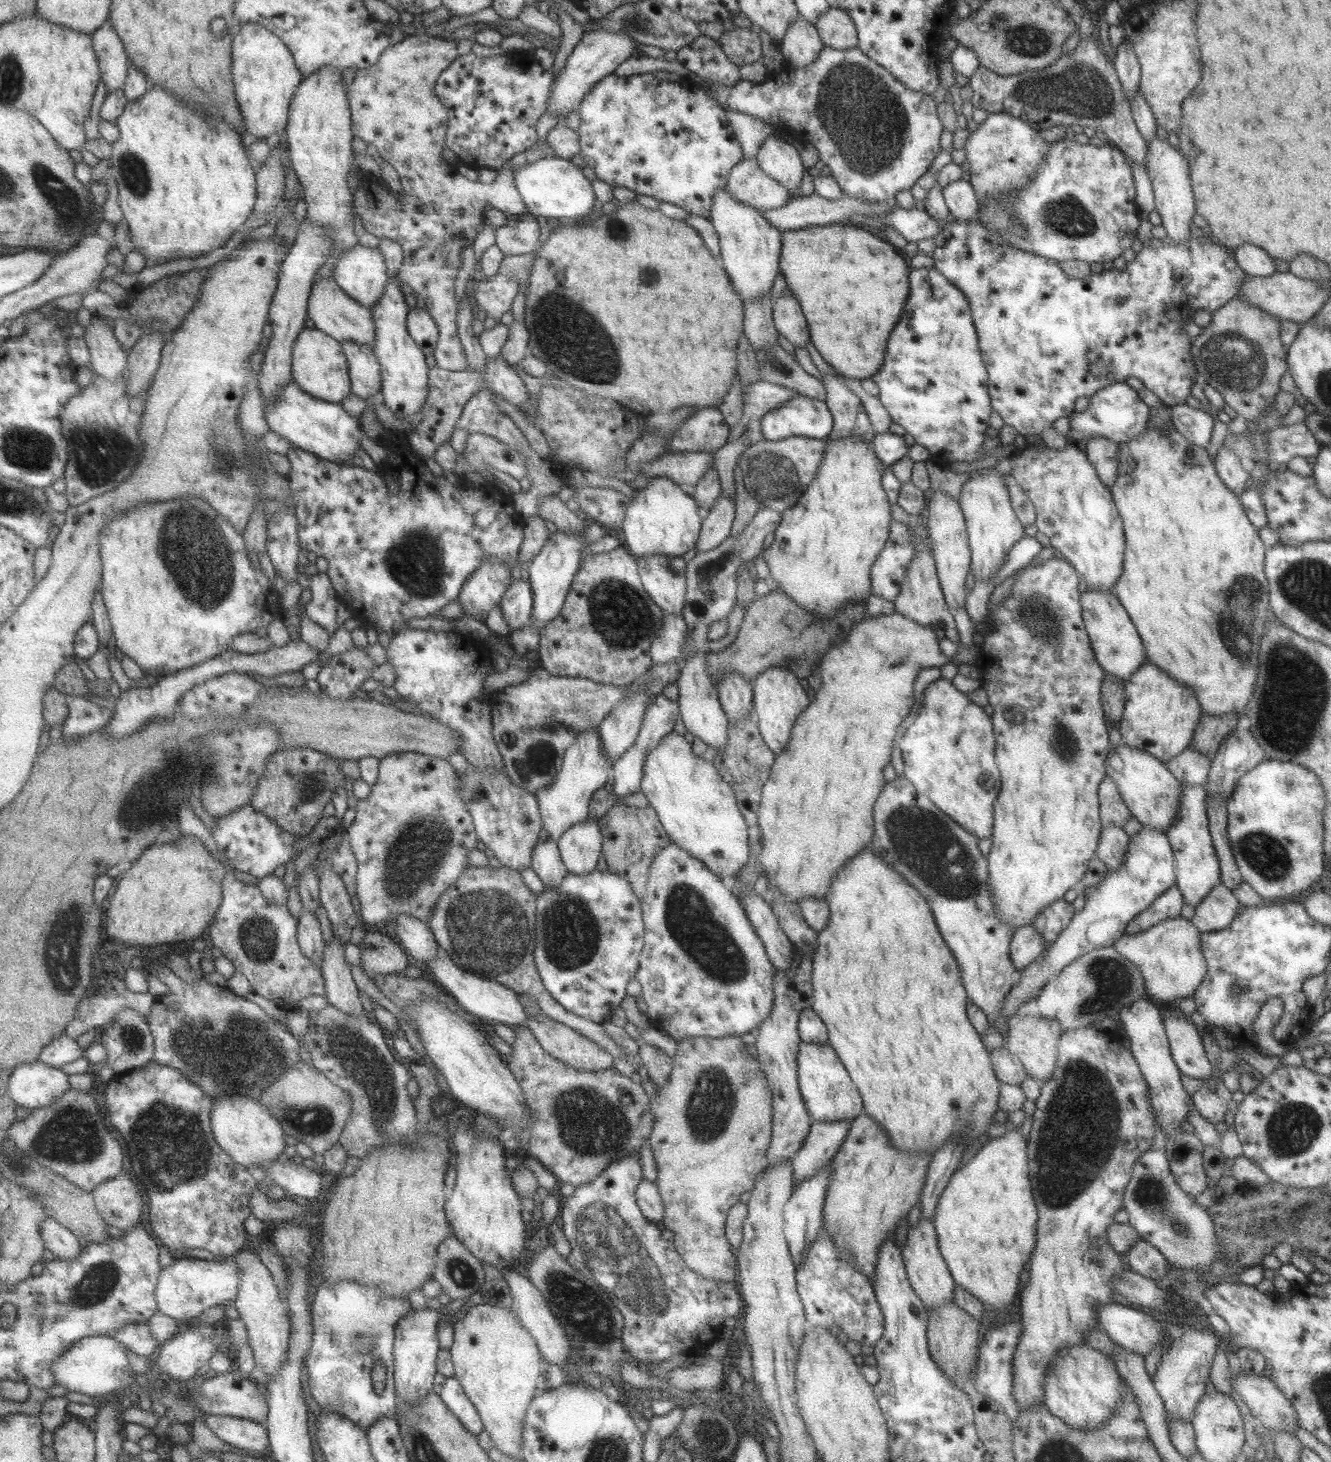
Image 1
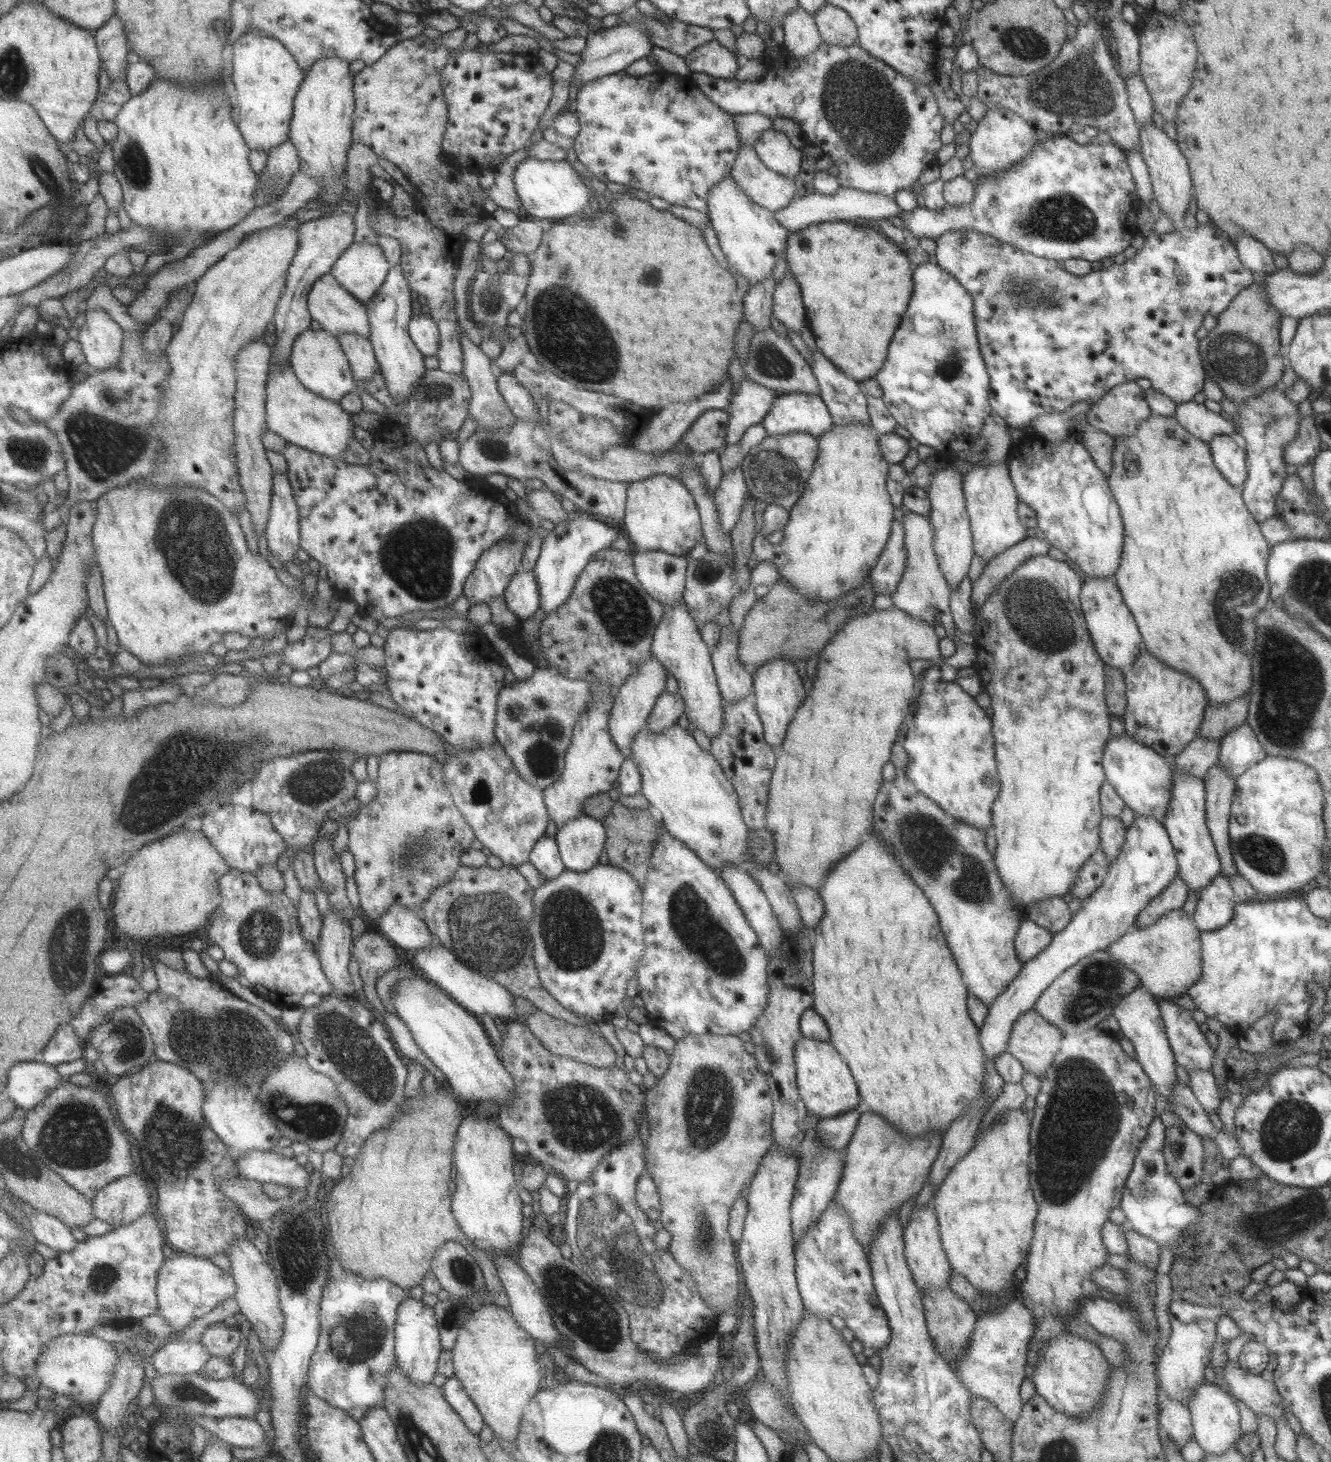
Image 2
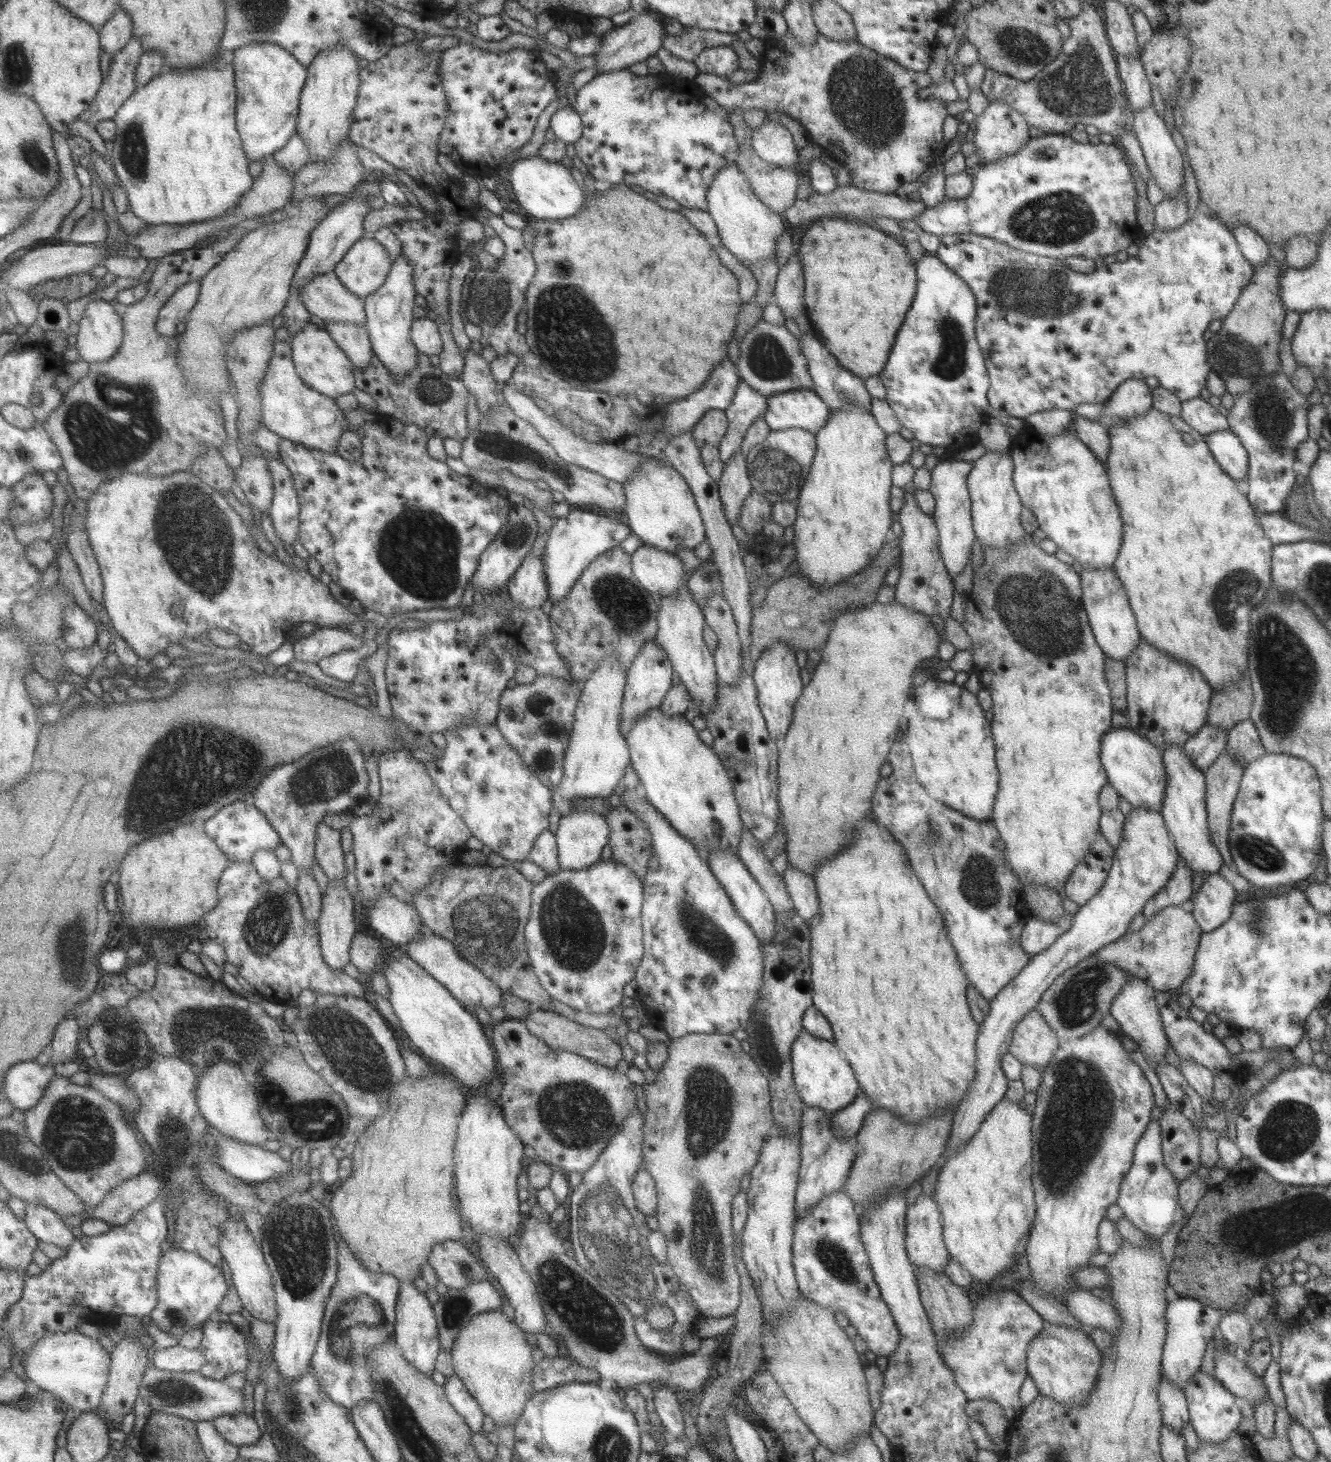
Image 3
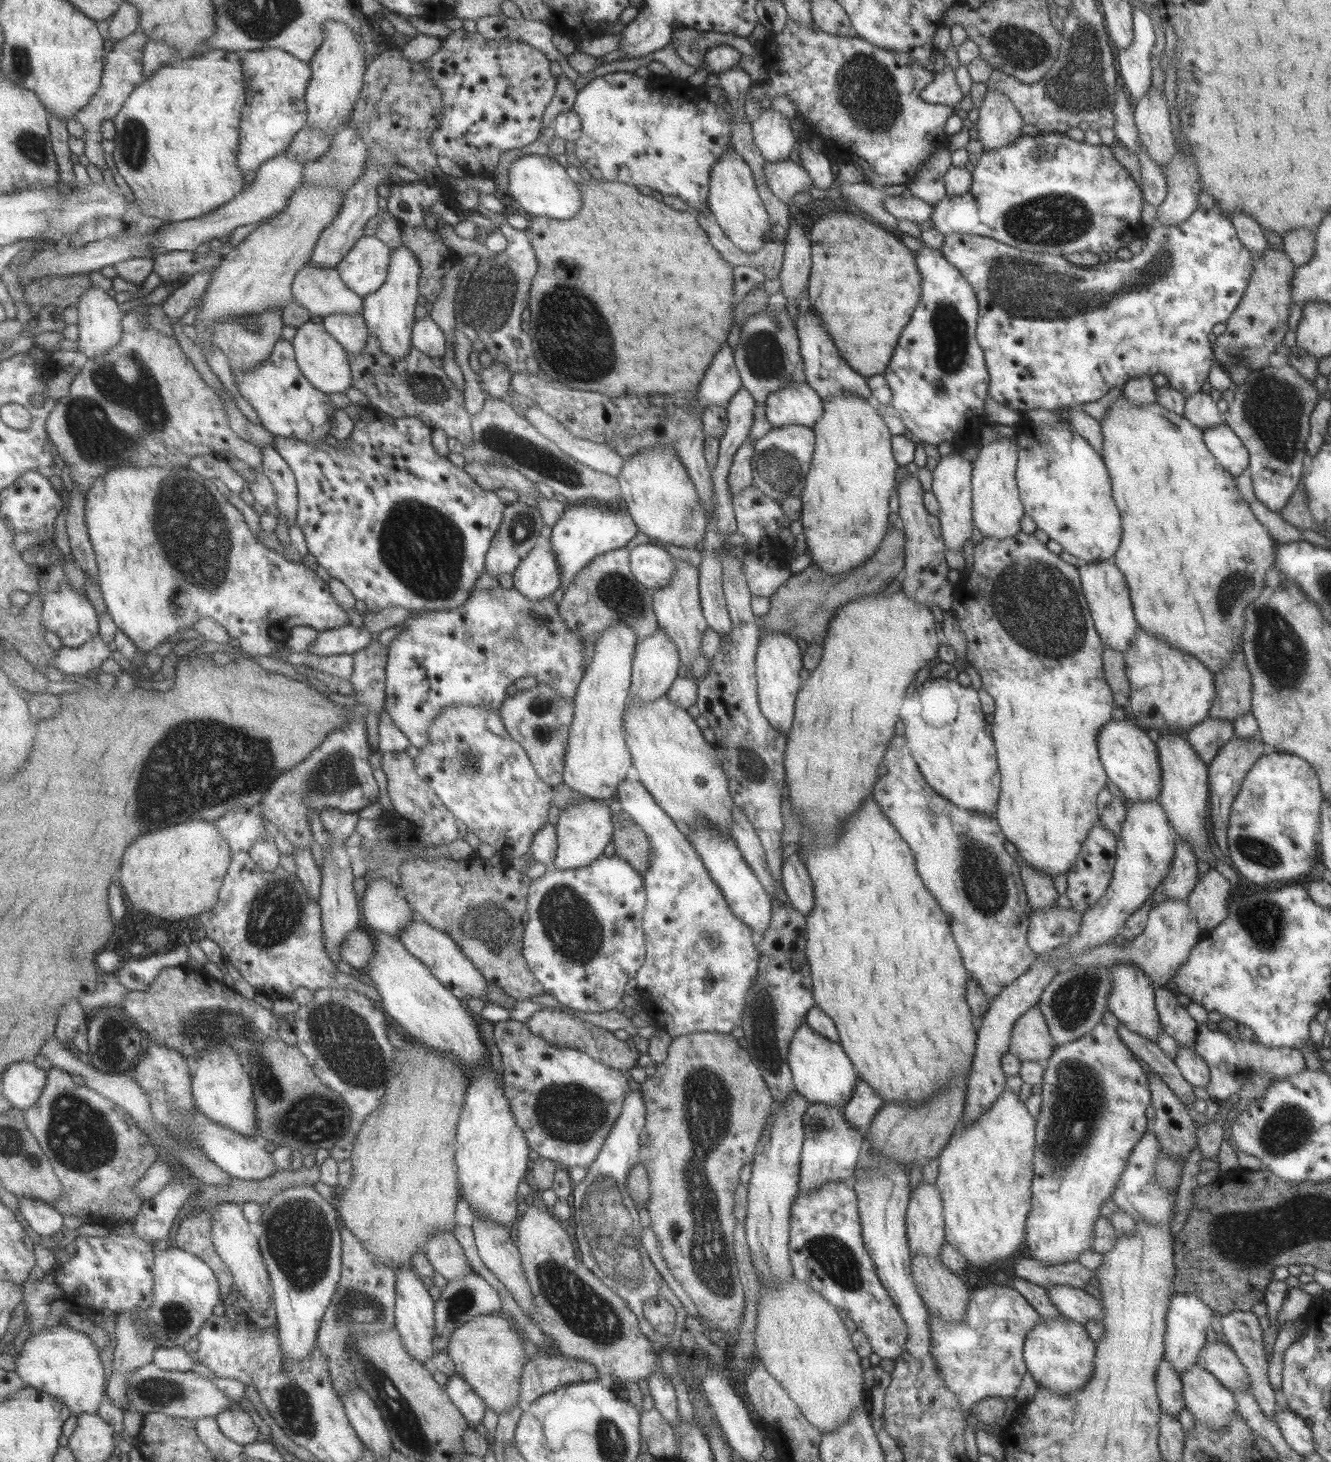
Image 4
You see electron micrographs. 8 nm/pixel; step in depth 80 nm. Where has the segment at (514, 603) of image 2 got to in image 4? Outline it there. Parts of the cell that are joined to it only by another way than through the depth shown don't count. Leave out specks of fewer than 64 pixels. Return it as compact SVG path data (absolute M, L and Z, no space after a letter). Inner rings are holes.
M540 540L525 558L516 566L512 572L513 586L512 588L521 593L525 599L533 602L543 600L551 596L557 588L559 588L558 566L554 562L554 555L550 552L550 543Z

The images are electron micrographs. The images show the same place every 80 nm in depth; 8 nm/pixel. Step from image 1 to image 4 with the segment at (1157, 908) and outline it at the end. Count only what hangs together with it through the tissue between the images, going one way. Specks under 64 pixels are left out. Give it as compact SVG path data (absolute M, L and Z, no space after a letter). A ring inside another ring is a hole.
M1177 839L1174 844L1171 868L1167 876L1151 893L1151 907L1170 898L1185 901L1197 882L1197 860L1195 855L1191 853L1191 848L1186 842Z

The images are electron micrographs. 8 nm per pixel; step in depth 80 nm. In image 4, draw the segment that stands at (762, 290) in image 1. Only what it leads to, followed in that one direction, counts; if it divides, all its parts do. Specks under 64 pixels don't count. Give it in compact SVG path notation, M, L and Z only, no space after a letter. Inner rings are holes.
M734 148L724 152L719 162L711 167L707 204L715 222L738 251L753 254L765 246L768 241L765 240L765 234L772 228L772 224L758 195L751 170Z

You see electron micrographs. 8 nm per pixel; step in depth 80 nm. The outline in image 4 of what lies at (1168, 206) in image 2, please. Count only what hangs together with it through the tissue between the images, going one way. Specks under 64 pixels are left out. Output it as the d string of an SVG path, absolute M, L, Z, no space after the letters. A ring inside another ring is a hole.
M1150 85L1135 104L1132 116L1139 143L1145 147L1149 158L1153 158L1153 163L1163 168L1176 153L1166 99Z

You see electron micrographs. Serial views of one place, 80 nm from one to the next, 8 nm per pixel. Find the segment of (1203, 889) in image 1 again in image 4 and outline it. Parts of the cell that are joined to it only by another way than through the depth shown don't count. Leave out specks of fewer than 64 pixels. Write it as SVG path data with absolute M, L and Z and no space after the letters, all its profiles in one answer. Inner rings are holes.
M1159 734L1155 740L1161 769L1161 790L1157 798L1178 840L1186 842L1196 860L1205 860L1214 868L1215 856L1211 852L1205 831L1205 806L1209 792L1208 767L1181 734Z

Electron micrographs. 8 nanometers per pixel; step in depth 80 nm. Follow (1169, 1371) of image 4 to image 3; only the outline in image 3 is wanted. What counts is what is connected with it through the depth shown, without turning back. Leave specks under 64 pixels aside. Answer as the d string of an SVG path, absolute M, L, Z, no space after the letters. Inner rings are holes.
M1162 1376L1158 1384L1158 1403L1162 1424L1181 1434L1183 1426L1189 1422L1183 1389L1173 1386L1168 1378Z

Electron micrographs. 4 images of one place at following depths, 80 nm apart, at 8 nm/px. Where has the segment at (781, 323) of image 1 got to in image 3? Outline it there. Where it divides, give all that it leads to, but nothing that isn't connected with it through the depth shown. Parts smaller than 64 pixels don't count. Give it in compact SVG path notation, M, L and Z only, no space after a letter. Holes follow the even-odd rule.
M796 251L785 262L776 276L772 296L784 318L794 319L804 310L804 280Z

